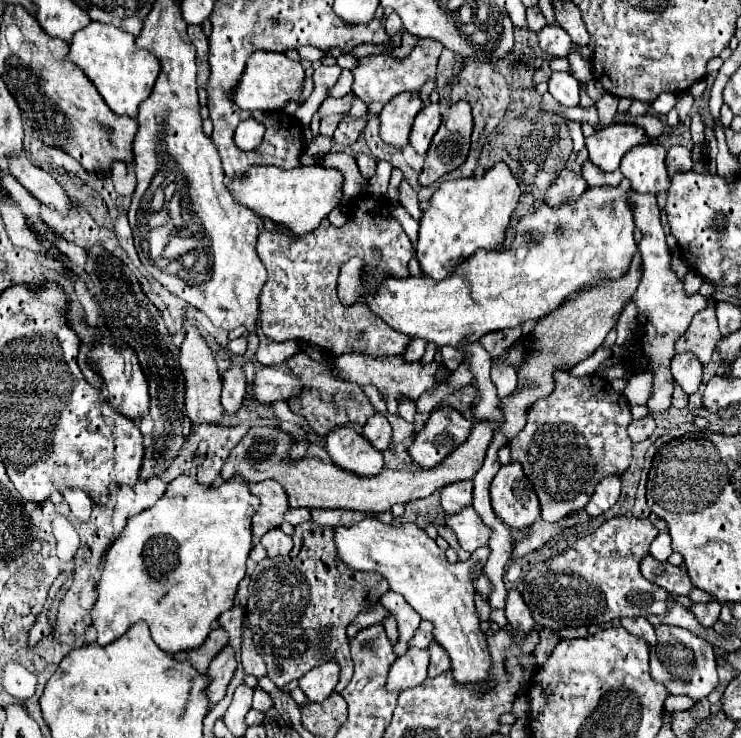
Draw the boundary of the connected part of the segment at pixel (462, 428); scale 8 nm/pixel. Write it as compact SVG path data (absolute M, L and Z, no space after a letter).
M439 406L431 412L423 430L417 432L415 442L409 446L409 454L411 454L413 462L417 462L421 468L433 468L439 462L443 462L453 450L457 450L469 438L471 428L473 428L473 422L467 420L459 410L455 410L451 406Z

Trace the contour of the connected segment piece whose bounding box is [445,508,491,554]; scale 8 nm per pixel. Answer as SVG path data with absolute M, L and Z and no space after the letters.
M463 508L457 516L445 516L445 524L457 534L461 548L469 554L485 546L491 538L491 530L483 524L481 516L477 516L473 508Z

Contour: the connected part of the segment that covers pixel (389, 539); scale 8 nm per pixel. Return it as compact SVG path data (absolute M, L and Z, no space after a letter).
M367 514L367 518L351 526L335 526L333 532L337 554L345 566L353 570L379 572L389 582L389 588L399 592L423 620L433 622L433 640L449 652L453 678L457 682L471 684L487 680L491 658L485 634L479 630L479 616L473 604L475 588L469 572L475 562L471 562L471 558L449 564L445 552L417 524L385 524L373 514Z

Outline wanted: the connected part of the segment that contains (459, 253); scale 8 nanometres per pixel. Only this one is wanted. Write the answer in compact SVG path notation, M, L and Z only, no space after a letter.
M497 162L481 178L457 178L443 182L431 196L431 208L419 220L417 258L421 270L433 280L449 278L457 264L465 262L475 250L501 250L511 214L519 202L521 188L505 162Z

